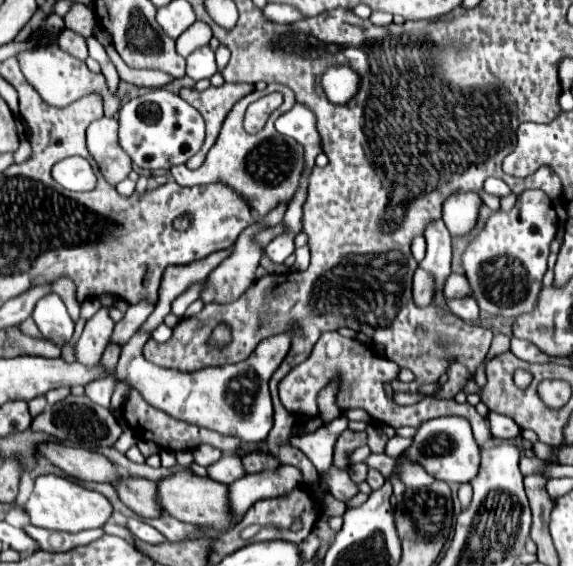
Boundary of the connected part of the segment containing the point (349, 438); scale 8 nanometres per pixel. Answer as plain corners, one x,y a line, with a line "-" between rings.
344,431
340,435
340,439
336,441
336,451
334,451
334,465
338,465
340,469
348,469
348,465
342,461
346,459
346,455
350,451
354,451
356,447
364,445
366,443
366,435
364,433
356,433
356,431

